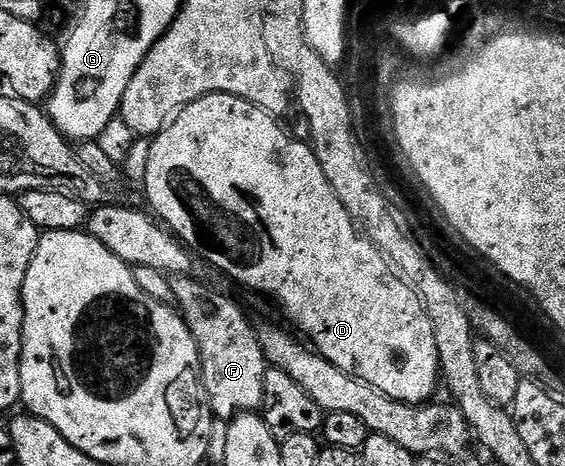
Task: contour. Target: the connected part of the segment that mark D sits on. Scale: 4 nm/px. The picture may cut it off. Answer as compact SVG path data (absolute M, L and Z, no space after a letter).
M209 94L205 98L197 98L181 114L177 114L177 122L170 124L166 130L159 133L151 140L149 150L149 162L146 167L145 178L141 188L147 191L147 200L151 203L150 211L196 257L208 260L215 268L220 268L227 276L232 276L239 284L252 288L255 292L264 292L272 296L279 303L279 308L304 332L302 335L309 341L310 347L318 352L337 370L345 370L345 374L356 376L361 382L373 386L381 394L385 394L394 400L400 400L406 404L426 404L432 399L435 387L440 387L441 373L439 370L439 350L437 338L433 326L429 322L429 314L425 314L423 303L407 283L396 276L387 259L367 241L366 236L355 227L349 218L345 206L341 206L341 200L325 178L325 172L317 162L315 152L310 143L294 140L289 133L283 132L283 128L276 117L270 116L265 110L253 106L245 98L233 94Z

